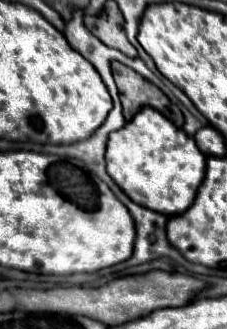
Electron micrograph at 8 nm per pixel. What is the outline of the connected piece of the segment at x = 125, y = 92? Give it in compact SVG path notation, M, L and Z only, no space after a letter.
M113 62L111 70L113 70L115 84L119 88L119 94L121 94L125 120L131 120L131 116L139 108L151 106L151 108L159 110L165 118L169 118L177 128L183 126L181 110L177 106L173 106L171 100L155 84L147 82L141 74L137 74L135 70L131 70L129 66L125 66L121 62Z

